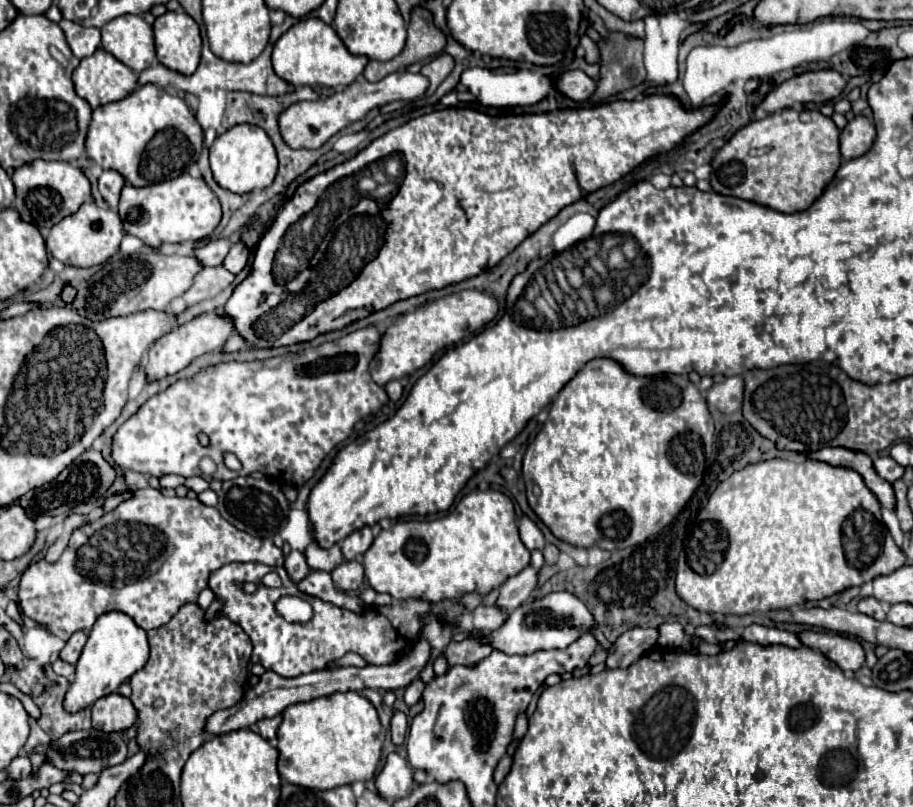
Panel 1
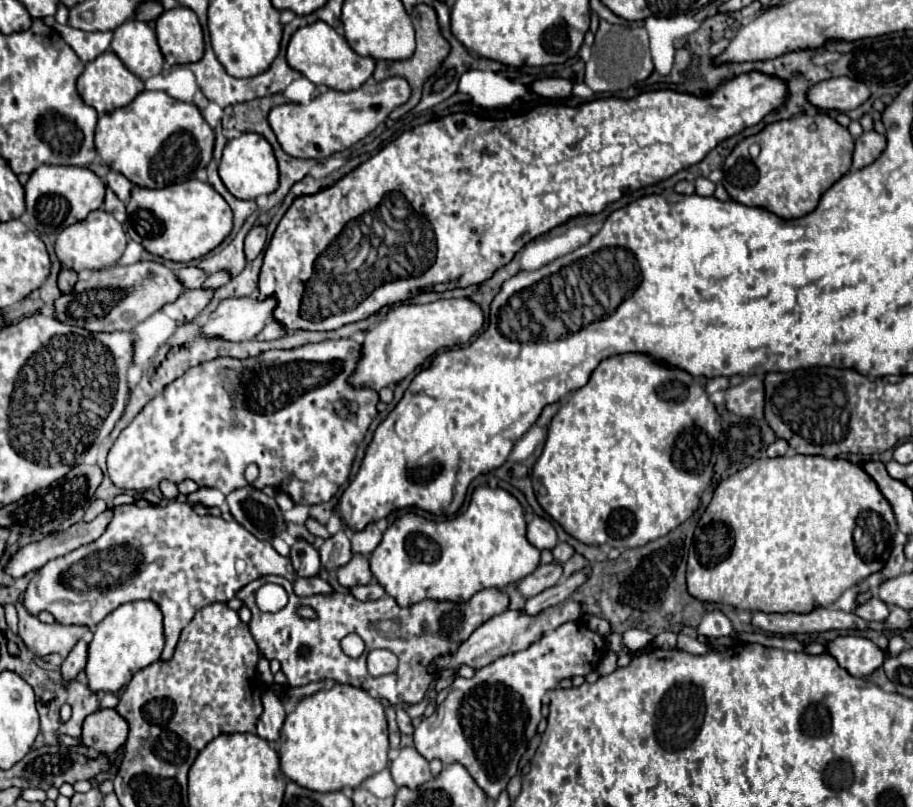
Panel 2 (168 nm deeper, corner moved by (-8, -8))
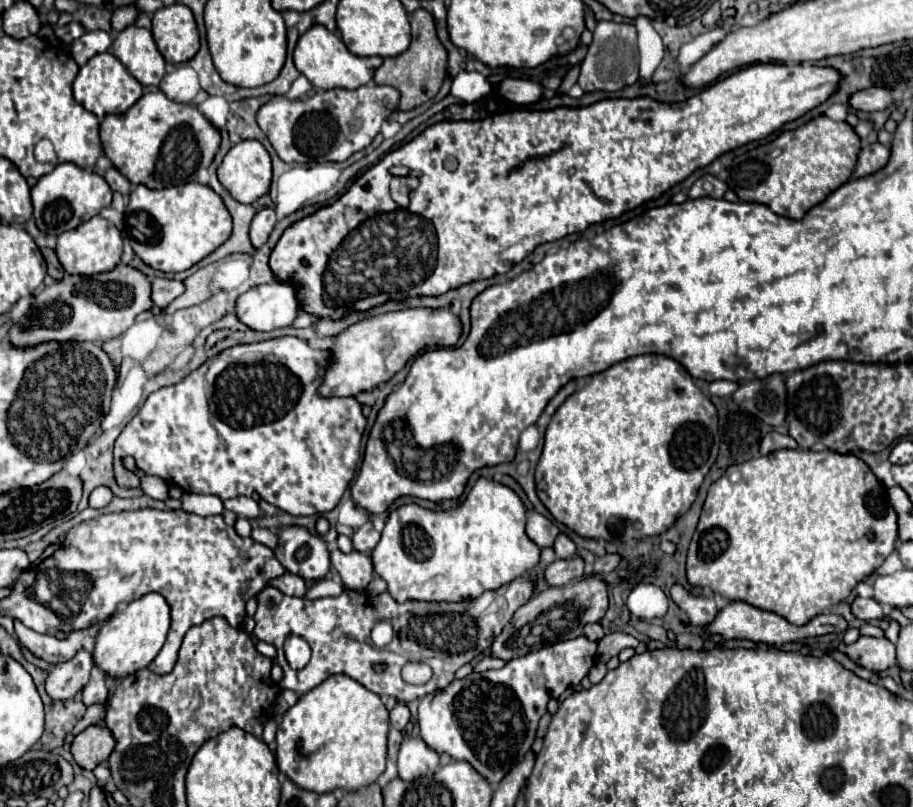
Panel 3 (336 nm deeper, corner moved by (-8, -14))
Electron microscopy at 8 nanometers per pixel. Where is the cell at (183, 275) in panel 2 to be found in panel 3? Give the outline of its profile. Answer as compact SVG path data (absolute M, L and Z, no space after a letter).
M152 279L154 283L154 305L156 307L166 307L168 303L172 303L176 297L180 297L186 287L182 281L176 281L176 279Z

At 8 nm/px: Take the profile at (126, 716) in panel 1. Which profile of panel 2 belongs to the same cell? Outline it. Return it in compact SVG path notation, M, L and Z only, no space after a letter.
M116 709L96 711L86 717L82 727L82 743L96 753L112 755L124 745L128 737L128 723L118 715Z

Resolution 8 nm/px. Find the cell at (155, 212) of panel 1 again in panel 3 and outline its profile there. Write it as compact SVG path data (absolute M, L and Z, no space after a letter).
M184 183L166 189L148 189L138 185L130 193L124 213L122 239L152 269L178 273L190 269L218 249L230 237L230 233L230 213L208 185Z

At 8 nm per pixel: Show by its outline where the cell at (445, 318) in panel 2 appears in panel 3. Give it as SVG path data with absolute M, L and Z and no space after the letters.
M406 309L368 317L336 337L332 363L326 379L318 389L322 397L348 397L372 391L380 383L390 381L404 365L426 349L454 347L462 335L462 321L446 309Z

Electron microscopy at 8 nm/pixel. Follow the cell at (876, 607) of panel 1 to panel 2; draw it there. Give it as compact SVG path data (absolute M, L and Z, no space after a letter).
M872 597L866 603L862 603L862 605L856 607L856 615L862 617L864 621L884 621L888 617L888 613L890 611L888 611L886 603L880 601L880 599L876 599L876 597Z

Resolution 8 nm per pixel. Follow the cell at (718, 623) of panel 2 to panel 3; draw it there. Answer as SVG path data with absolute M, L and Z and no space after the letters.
M674 585L670 589L670 595L678 603L678 607L688 615L690 623L698 629L708 627L718 615L718 607L712 597L694 597L680 585Z

